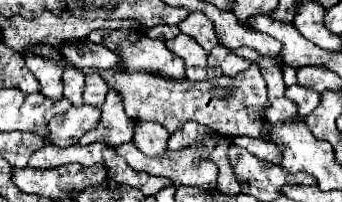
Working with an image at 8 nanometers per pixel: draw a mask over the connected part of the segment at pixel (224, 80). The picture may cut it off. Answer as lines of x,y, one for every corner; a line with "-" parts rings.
255,63
235,77
221,75
211,81
175,81
149,73
103,73
99,69
95,69
95,73
105,77
109,87
119,89
125,113
133,121
155,121
167,127
169,133
173,133
175,129
179,129
179,125
183,125
183,121
195,119
199,125
205,125
223,137
265,137
263,127
269,101
265,91
265,79
261,77
261,71

